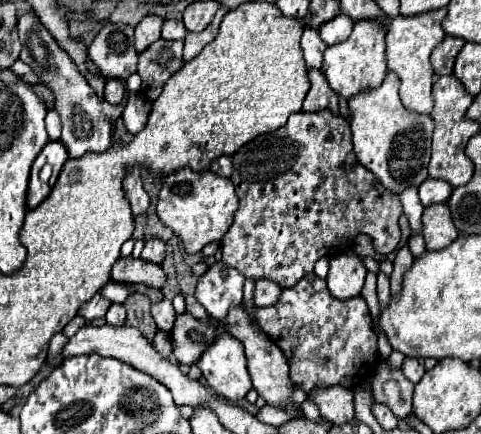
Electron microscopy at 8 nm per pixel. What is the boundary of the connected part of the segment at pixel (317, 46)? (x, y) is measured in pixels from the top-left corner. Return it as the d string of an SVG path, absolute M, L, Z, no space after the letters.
M304 28L302 50L304 50L304 58L306 58L308 68L322 70L322 54L326 50L326 44L322 42L322 38L318 38L318 32L316 30Z

